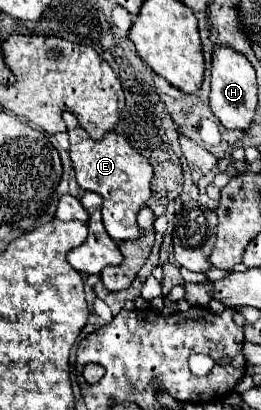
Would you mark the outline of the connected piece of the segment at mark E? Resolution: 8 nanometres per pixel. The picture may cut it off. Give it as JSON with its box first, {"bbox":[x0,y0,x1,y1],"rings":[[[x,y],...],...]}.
{"bbox":[63,112,153,240],"rings":[[[71,112],[63,114],[63,120],[67,124],[69,132],[69,154],[75,168],[77,184],[83,190],[91,190],[103,196],[103,224],[107,234],[115,240],[137,240],[141,236],[137,226],[137,214],[141,208],[145,208],[149,196],[151,196],[151,180],[153,180],[153,168],[149,160],[139,154],[123,136],[117,132],[109,132],[103,140],[93,140],[85,128],[77,122],[77,118]]]}

